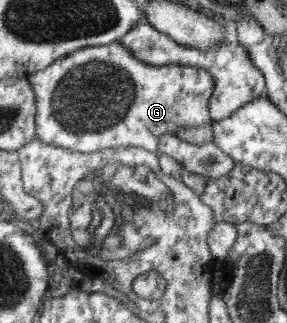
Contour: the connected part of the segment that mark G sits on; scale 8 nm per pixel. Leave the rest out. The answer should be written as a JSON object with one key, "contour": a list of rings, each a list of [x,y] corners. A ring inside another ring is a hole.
{"contour":[[[120,41],[74,51],[31,74],[29,79],[38,105],[38,138],[73,152],[93,153],[111,147],[143,147],[149,152],[159,152],[162,135],[176,134],[183,127],[201,127],[215,122],[211,117],[210,99],[216,79],[207,68],[183,67],[183,64],[153,66],[137,59]]]}

